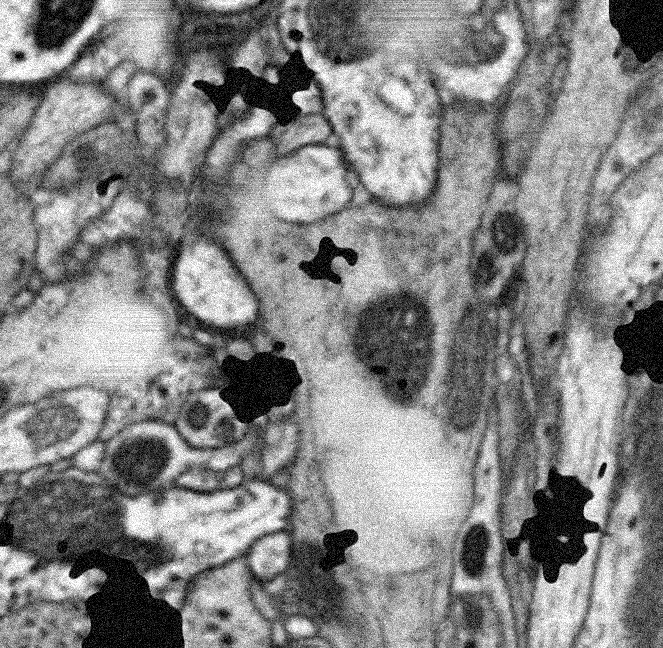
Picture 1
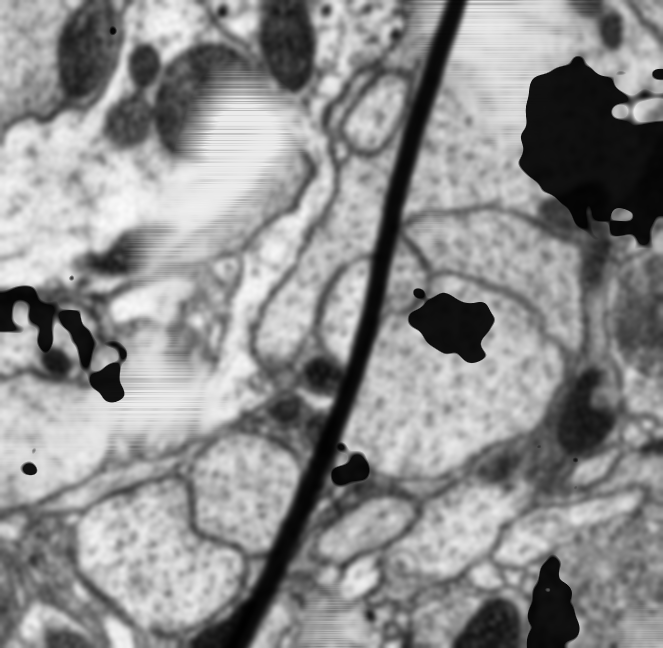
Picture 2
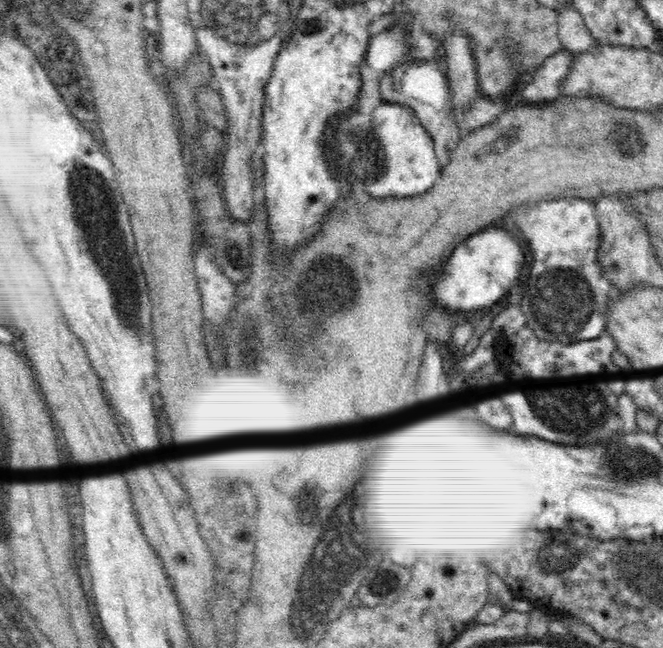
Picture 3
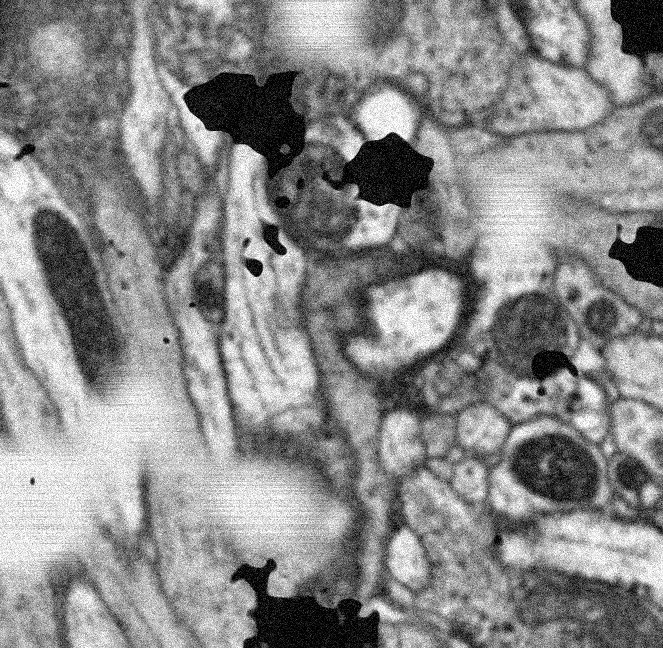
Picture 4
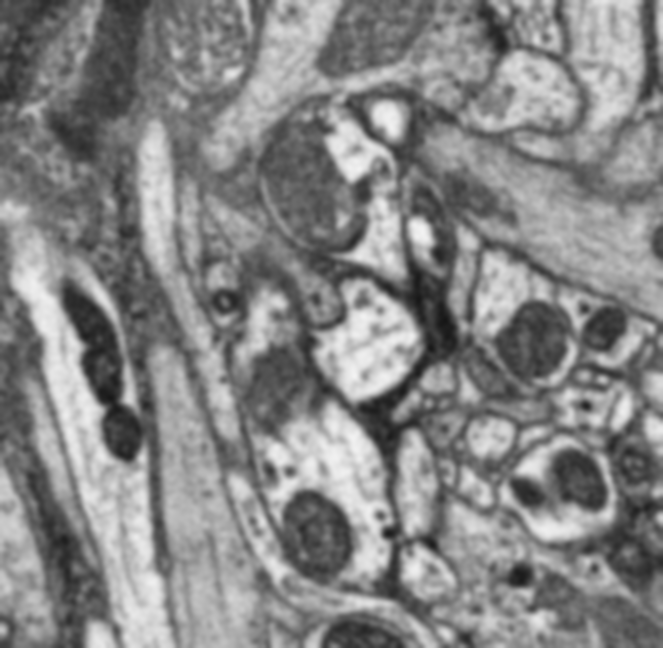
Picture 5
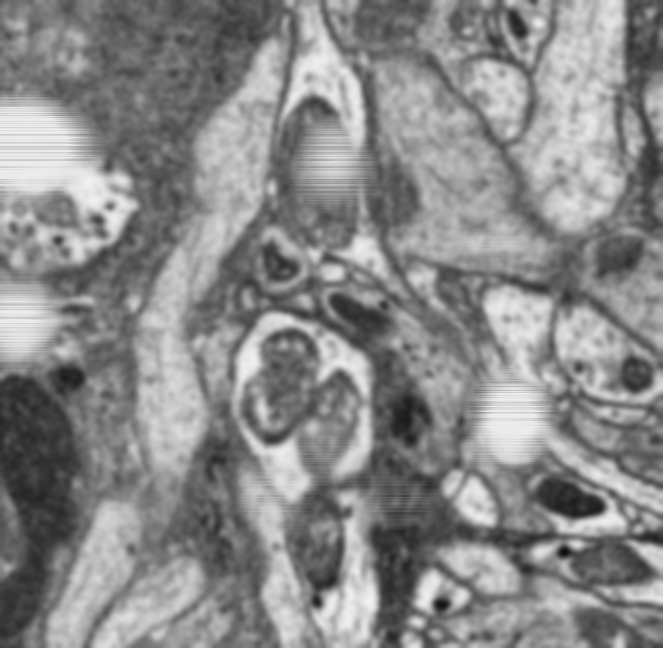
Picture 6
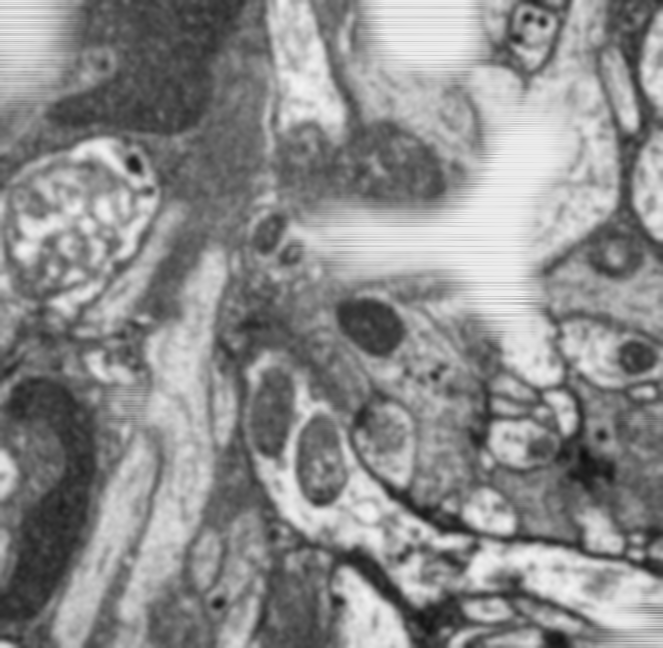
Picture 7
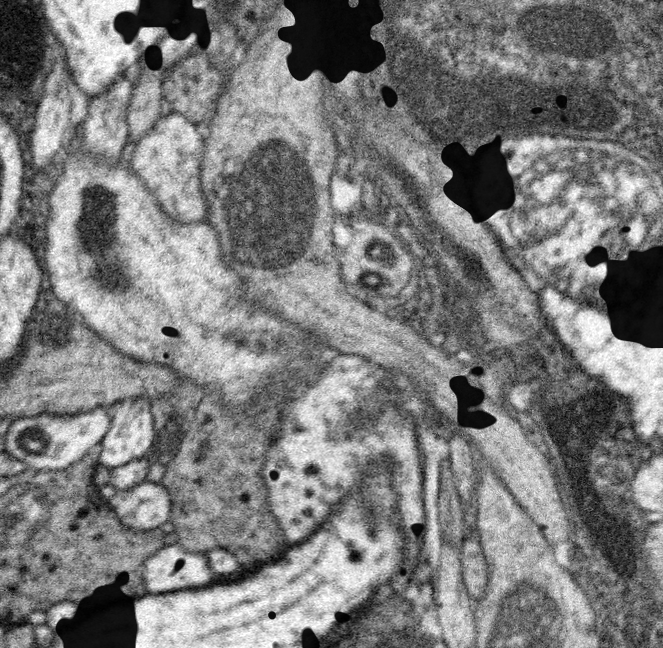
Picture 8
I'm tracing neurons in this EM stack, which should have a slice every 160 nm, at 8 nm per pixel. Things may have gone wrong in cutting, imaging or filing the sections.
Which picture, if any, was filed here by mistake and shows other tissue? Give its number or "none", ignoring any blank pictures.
2

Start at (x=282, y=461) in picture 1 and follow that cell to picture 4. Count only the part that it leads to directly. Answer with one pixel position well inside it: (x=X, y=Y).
(x=603, y=642)

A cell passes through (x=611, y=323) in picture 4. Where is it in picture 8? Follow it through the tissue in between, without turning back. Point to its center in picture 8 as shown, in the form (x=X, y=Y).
(x=58, y=443)

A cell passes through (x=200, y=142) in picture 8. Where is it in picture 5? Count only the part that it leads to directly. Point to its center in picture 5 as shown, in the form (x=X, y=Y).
(x=530, y=90)

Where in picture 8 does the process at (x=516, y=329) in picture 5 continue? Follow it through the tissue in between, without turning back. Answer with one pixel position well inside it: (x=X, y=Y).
(x=131, y=433)

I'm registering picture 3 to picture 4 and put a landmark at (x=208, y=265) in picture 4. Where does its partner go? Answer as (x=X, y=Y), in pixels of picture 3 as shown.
(x=246, y=230)

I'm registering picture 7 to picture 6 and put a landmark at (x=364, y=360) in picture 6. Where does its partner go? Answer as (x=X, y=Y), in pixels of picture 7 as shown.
(x=351, y=375)

